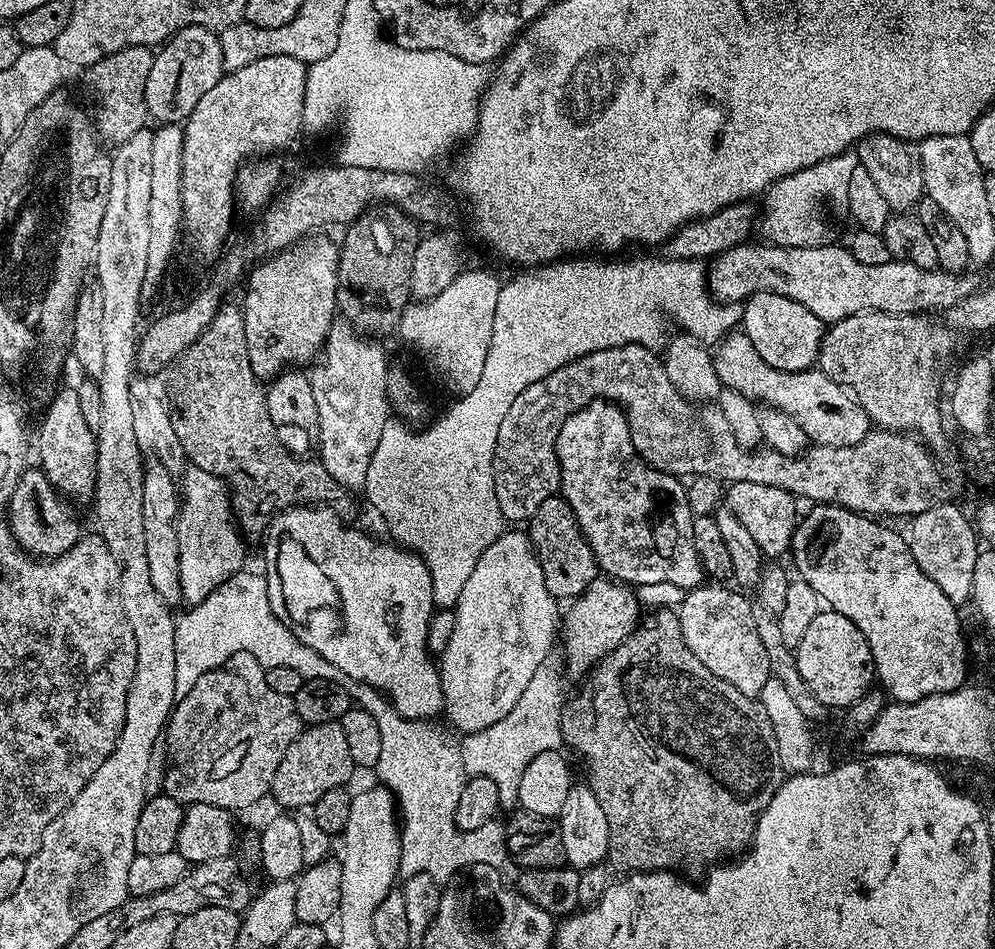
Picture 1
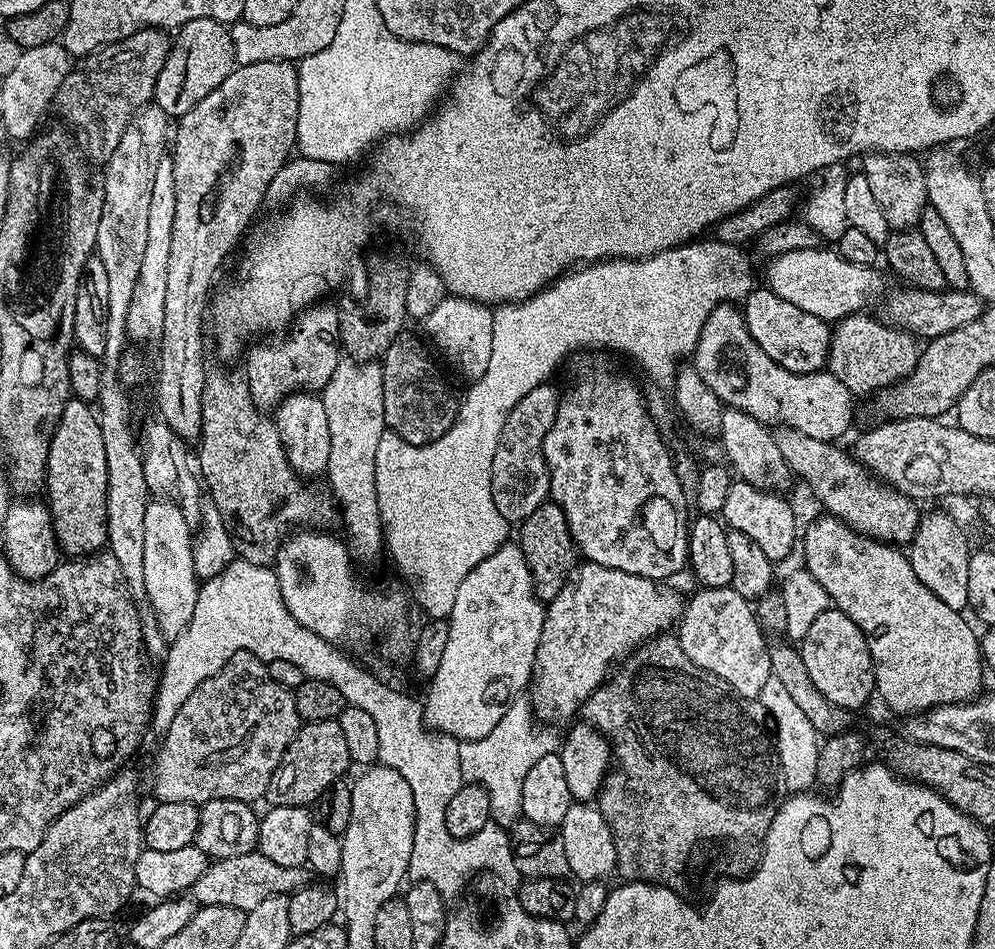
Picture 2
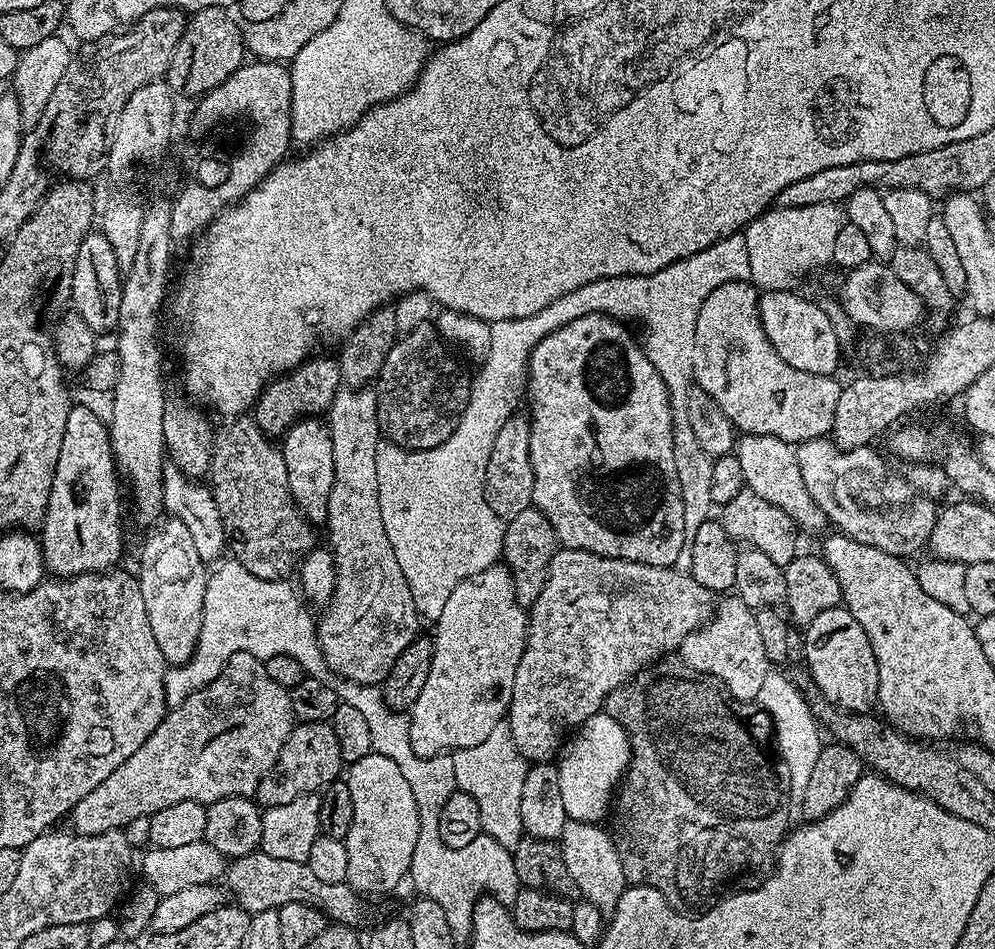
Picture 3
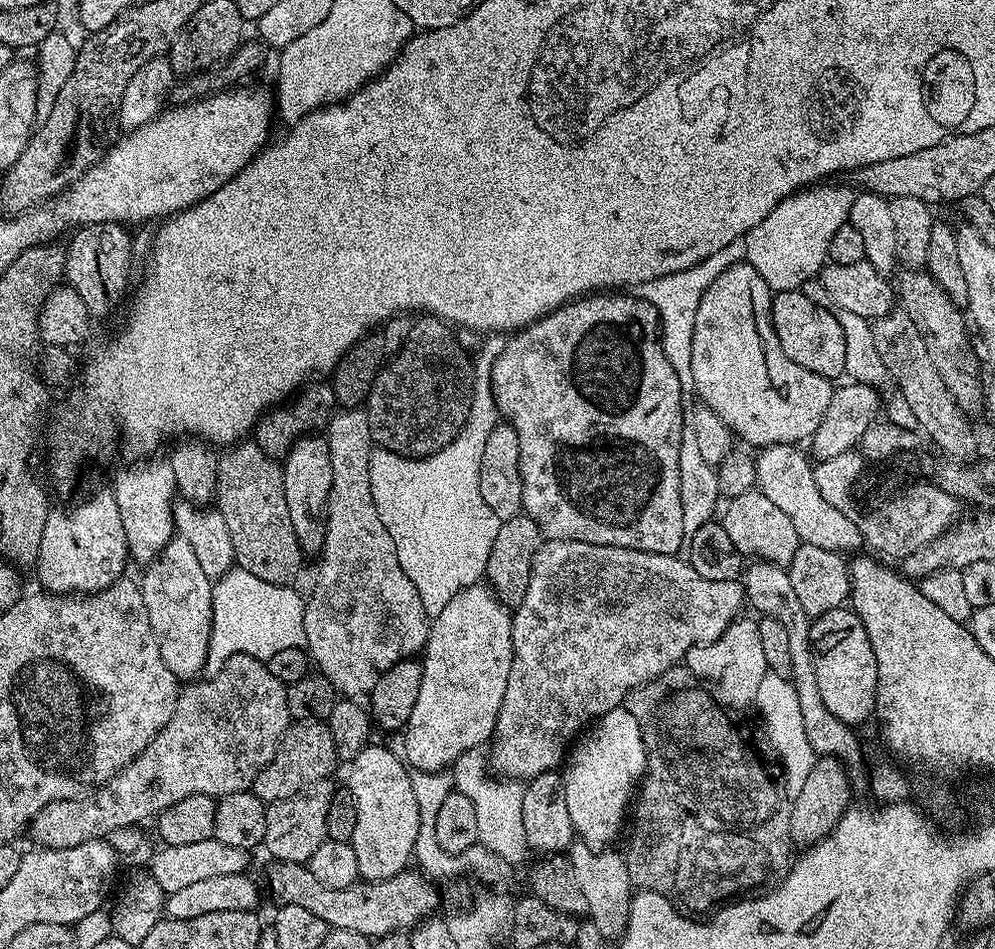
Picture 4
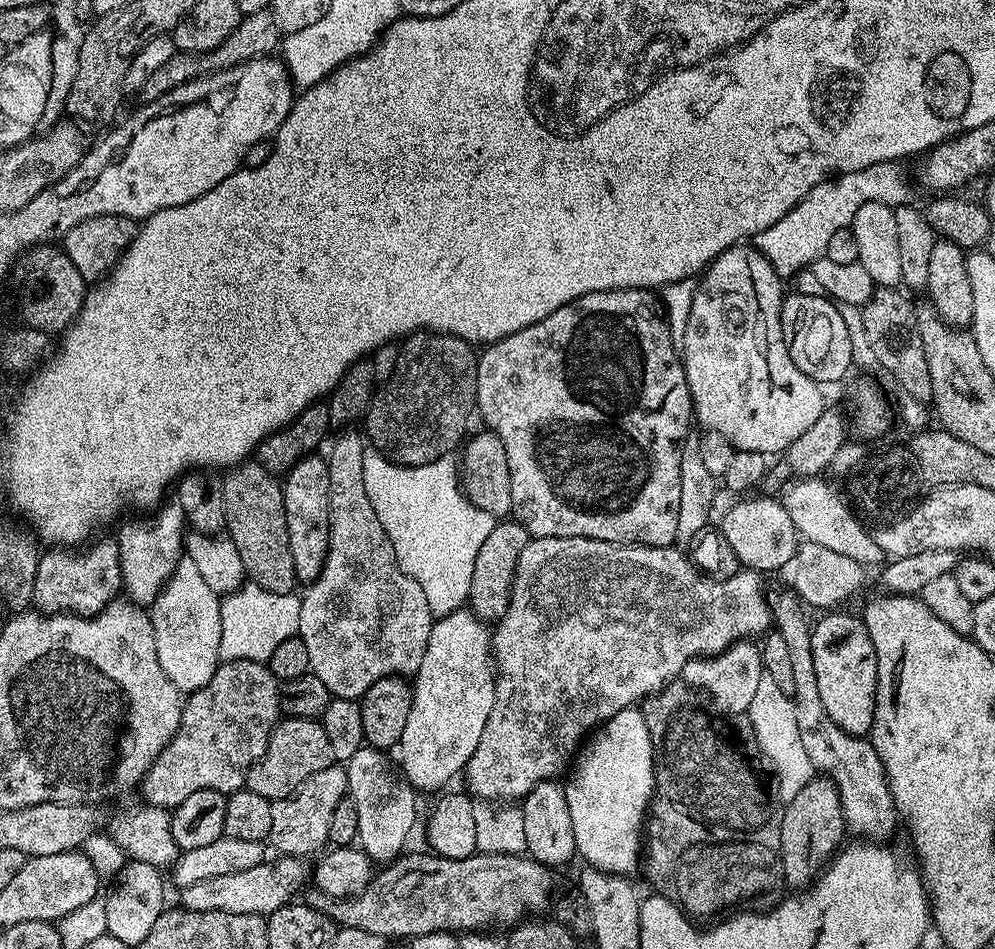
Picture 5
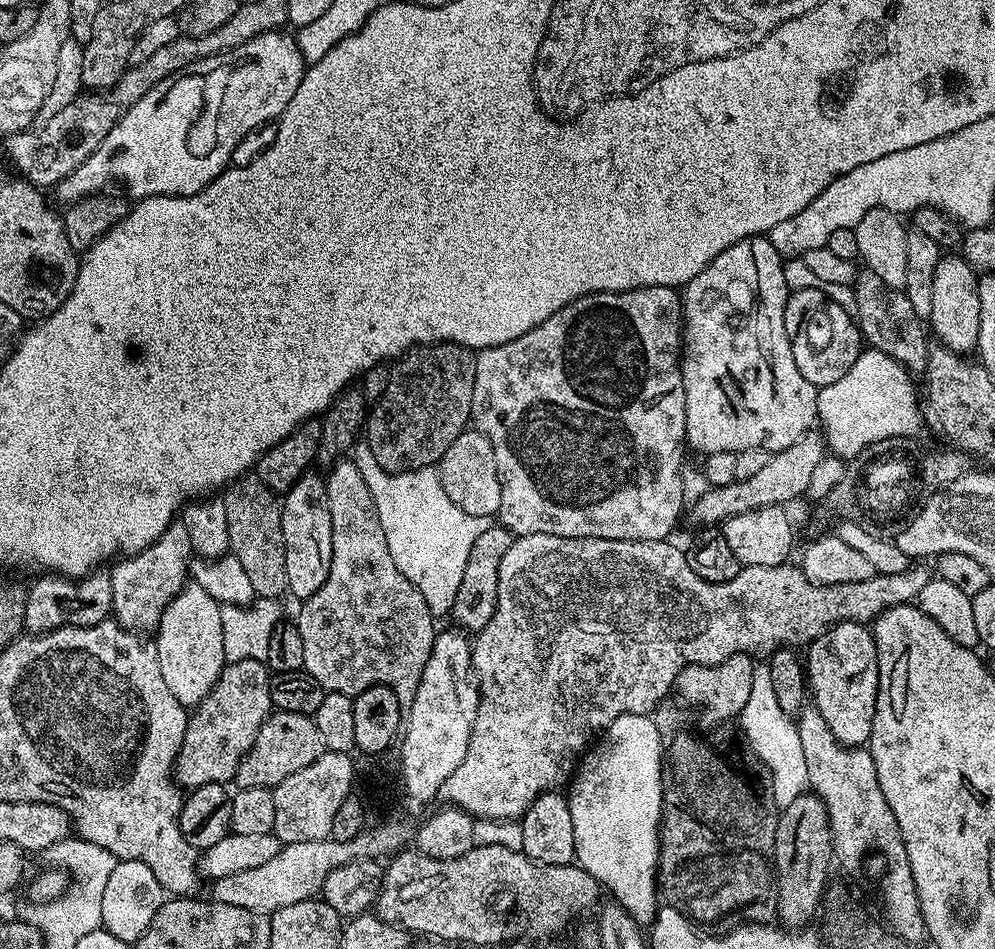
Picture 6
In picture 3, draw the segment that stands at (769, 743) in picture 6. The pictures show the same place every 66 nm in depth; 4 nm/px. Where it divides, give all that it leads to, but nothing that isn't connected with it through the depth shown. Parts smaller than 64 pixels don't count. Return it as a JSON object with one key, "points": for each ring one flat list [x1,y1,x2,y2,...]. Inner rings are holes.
{"points":[[769,670,765,680,762,681,762,687,758,690,755,703,761,704,772,719,770,728,774,733,774,744,776,740,776,748,780,751,779,759,790,774,790,793,793,797,799,798,806,790,810,774,814,771,814,762,821,750,822,729,810,714,810,708,806,706,806,700,794,686,791,675,784,673,783,676,780,672,783,671]]}

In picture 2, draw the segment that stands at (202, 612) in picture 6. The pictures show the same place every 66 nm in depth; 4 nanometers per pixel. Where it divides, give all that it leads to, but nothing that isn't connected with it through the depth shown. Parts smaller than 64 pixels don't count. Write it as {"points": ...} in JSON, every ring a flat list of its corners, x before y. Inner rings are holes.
{"points":[[149,499,146,506,146,550,142,550,144,593,146,601,148,600,147,607,156,614,160,632,165,641,171,642,187,630,194,615,201,581,194,570,193,525,188,523,174,501,159,499]]}

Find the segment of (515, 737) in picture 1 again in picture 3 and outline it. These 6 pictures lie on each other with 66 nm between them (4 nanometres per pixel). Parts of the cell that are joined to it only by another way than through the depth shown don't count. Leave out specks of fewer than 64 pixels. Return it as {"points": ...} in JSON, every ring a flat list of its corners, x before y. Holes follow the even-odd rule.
{"points":[[500,721,498,726,494,726,485,741,478,742,477,746,460,748,451,757,457,789,470,793,478,803,479,813,482,815,481,831,509,850,516,848,525,833,521,802,523,783,530,766,517,750,507,721]]}

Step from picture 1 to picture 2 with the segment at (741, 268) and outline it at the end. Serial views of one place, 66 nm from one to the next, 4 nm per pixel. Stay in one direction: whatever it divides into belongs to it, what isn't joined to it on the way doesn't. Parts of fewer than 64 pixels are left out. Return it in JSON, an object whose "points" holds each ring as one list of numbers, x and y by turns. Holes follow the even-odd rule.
{"points":[[822,246,790,250,773,255,767,262,767,287,778,294,778,298,794,302,794,306,806,310,806,314,814,314,820,320,839,322,845,316,859,313,869,296,880,288,880,276,875,267,855,265,842,258,836,250,827,252]]}

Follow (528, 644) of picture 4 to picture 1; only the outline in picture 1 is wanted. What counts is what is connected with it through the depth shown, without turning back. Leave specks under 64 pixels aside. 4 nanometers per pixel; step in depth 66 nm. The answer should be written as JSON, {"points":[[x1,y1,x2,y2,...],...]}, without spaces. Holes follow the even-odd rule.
{"points":[[597,578,581,596,571,601,572,609,562,616,563,667,567,675,587,677,641,623,640,600,629,585,611,578]]}

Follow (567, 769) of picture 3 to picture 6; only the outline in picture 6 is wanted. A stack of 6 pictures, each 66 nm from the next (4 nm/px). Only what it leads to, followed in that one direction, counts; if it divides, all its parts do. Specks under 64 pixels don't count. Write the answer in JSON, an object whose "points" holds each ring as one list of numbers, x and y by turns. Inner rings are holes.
{"points":[[622,714,622,718,614,718,610,726,605,728,602,735,585,751,576,765,575,773,570,781,566,795,570,806,570,818,574,818,574,846,576,847,575,863,586,869,600,885,605,893,610,892,617,903,634,917,641,926,651,925,658,911,658,869,660,866,660,811,664,805,664,754,662,751,662,732,652,721,651,715]]}

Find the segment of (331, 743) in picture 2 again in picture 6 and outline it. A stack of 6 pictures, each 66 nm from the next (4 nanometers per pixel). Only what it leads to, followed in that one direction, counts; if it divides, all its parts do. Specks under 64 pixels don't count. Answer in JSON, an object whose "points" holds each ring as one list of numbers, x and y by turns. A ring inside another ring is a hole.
{"points":[[279,710,273,711,262,722,250,750,242,758,234,777,237,789,241,788,275,788,282,778,290,778,302,766,310,766,314,758,325,751,322,734,318,734,318,726,311,716,290,714]]}

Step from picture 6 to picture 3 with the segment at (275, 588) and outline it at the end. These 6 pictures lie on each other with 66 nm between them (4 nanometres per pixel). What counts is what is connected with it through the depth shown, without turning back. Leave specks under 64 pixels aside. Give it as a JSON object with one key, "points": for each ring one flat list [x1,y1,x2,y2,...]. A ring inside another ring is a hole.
{"points":[[236,418,228,422,228,425,221,432,219,429,214,436,210,489,224,523,227,547,234,559,258,578,283,580,291,577,291,572,293,575,297,571,302,557,313,551,312,532,314,532,314,528,296,508,286,478,283,451,277,445,275,448,272,444,275,443,269,436,262,430,258,430,255,420]]}

